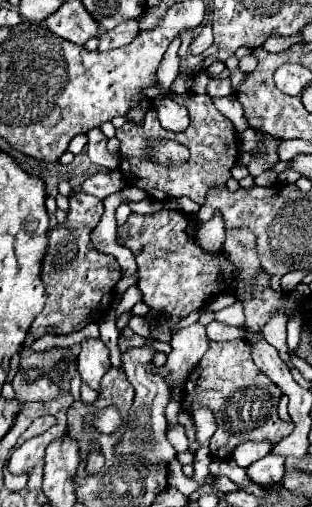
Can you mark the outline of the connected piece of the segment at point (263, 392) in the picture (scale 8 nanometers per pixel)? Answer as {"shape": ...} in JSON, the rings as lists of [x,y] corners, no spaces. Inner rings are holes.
{"shape":[[[245,340],[229,342],[211,342],[209,350],[199,362],[197,370],[191,374],[185,384],[183,410],[193,414],[197,408],[209,408],[215,414],[217,430],[211,436],[211,454],[213,458],[231,458],[233,450],[249,440],[277,444],[281,438],[289,436],[294,429],[292,421],[286,422],[277,416],[277,404],[281,390],[257,370],[251,358],[251,346]]]}

